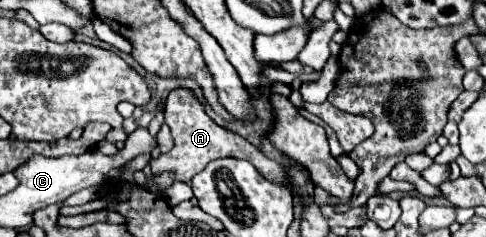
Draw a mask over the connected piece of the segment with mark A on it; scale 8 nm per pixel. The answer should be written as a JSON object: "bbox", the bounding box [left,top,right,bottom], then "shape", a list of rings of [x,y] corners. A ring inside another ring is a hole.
{"bbox":[152,88,284,182],"shape":[[[176,88],[168,94],[168,100],[166,100],[166,108],[164,108],[164,118],[166,118],[166,124],[170,126],[172,130],[172,138],[174,138],[174,148],[166,154],[160,154],[156,160],[152,160],[152,172],[154,174],[160,174],[160,172],[166,172],[166,170],[174,170],[176,172],[176,180],[180,182],[190,182],[190,178],[194,174],[198,174],[200,170],[206,168],[208,162],[216,160],[216,158],[224,158],[224,156],[230,156],[230,158],[242,158],[242,160],[248,160],[250,164],[254,164],[262,174],[266,174],[266,178],[274,180],[274,182],[282,182],[284,176],[284,170],[280,168],[280,164],[276,164],[274,160],[266,158],[254,144],[250,144],[246,138],[218,126],[206,112],[204,112],[204,106],[202,102],[194,96],[192,90],[188,88]]]}

